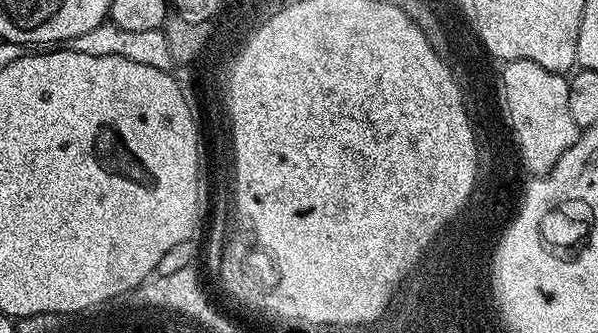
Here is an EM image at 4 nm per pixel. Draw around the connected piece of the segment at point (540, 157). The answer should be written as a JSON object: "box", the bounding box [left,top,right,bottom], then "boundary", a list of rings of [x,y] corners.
{"box":[502,59,580,173],"boundary":[[[528,59],[505,62],[502,69],[504,103],[511,116],[515,137],[522,145],[526,164],[530,169],[547,173],[580,135],[578,124],[572,120],[568,108],[569,80],[563,74],[548,71],[548,67],[540,67],[540,63],[532,63]]]}

